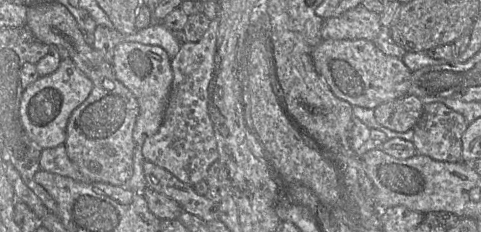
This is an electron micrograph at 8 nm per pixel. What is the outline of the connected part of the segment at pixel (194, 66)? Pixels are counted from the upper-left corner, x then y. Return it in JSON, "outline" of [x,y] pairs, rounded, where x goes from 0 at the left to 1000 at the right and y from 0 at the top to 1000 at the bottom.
{"outline":[[[455,86],[437,108],[412,181],[376,190],[372,224],[356,254],[360,345],[341,513],[331,560],[306,595],[293,638],[301,690],[312,694],[403,802],[424,776],[435,720],[453,690],[451,612],[432,487],[432,371],[445,293]]]}

